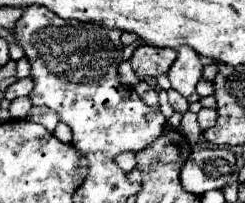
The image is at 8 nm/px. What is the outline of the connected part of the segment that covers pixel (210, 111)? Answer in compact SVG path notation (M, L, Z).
M202 108L198 112L198 124L202 130L208 130L216 122L216 110L214 108Z

